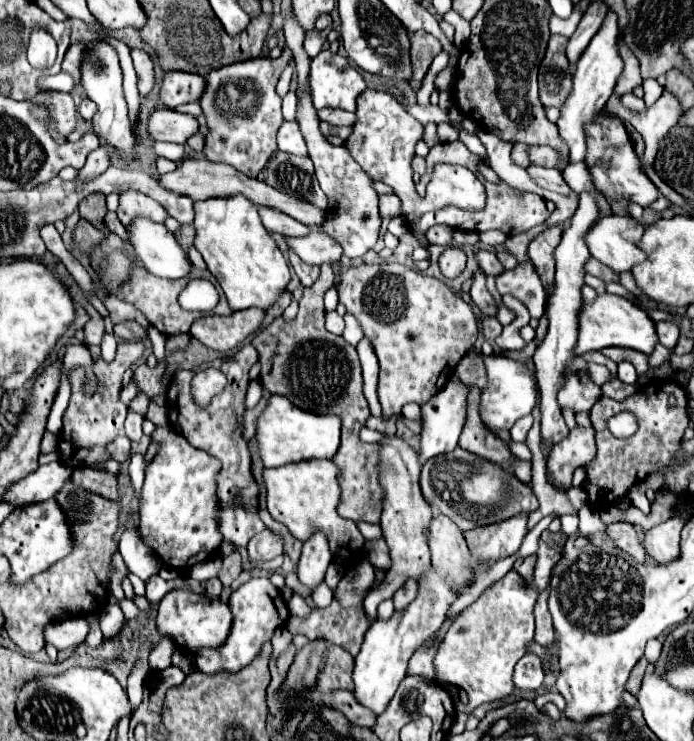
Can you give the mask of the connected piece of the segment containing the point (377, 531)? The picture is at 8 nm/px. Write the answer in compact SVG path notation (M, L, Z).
M360 521L356 524L365 540L375 540L382 536L381 527L379 524L370 524L365 521Z

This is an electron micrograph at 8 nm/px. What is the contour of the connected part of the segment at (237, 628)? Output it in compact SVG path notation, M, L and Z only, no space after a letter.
M251 578L249 582L241 584L229 598L229 608L233 614L233 624L229 630L227 640L217 648L201 648L195 650L195 664L205 674L219 674L219 672L239 672L241 668L249 666L261 652L263 644L269 642L279 626L283 626L289 618L287 602L283 600L281 592L267 580L267 578Z

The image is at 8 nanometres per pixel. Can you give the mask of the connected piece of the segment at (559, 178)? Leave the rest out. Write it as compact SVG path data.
M529 166L527 168L529 176L545 190L551 190L551 192L559 192L559 194L565 194L569 196L571 194L571 188L567 186L567 182L563 180L563 172L557 170L557 168L541 168L541 166Z

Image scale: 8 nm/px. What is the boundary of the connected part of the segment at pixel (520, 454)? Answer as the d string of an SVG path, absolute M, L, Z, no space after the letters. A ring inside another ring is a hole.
M511 441L509 443L506 443L506 445L510 448L512 453L516 455L520 460L531 462L532 455L525 442Z

